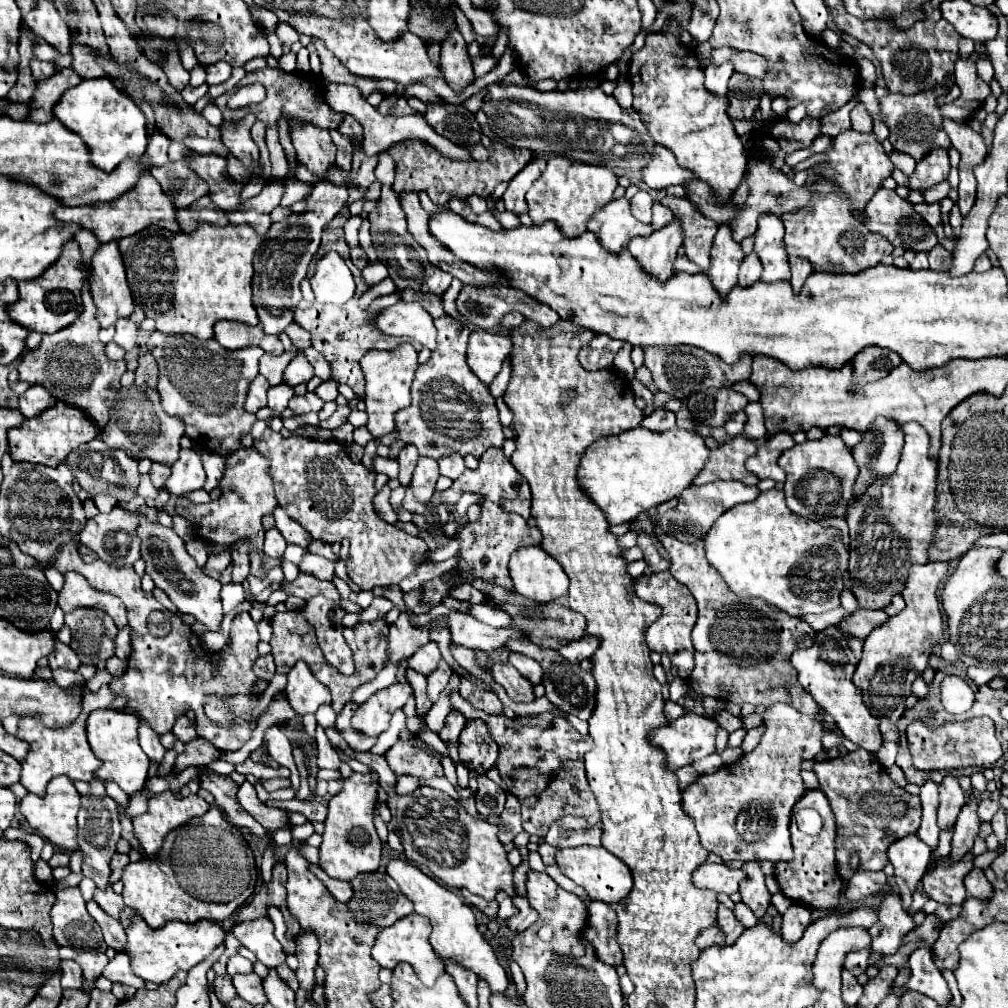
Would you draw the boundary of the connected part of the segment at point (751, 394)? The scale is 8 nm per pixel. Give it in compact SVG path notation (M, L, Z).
M744 380L744 382L734 382L732 388L734 388L736 392L740 392L740 394L744 394L750 402L758 402L758 398L760 398L758 390L756 390L748 380Z

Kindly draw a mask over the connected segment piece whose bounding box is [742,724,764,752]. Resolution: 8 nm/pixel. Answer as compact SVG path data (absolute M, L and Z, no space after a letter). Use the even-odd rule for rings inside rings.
M760 724L758 728L752 728L752 730L748 730L748 734L746 734L744 742L742 742L742 746L744 746L744 752L752 752L752 750L758 746L758 742L760 742L762 734L764 734L764 724Z

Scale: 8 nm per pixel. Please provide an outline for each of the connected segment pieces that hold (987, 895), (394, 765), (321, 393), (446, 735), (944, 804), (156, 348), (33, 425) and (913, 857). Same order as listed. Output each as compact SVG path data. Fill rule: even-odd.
M974 868L974 870L966 876L964 886L966 886L966 894L968 894L968 896L980 898L980 900L990 900L990 898L992 898L992 886L990 886L990 882L986 880L984 870L980 870L980 868Z
M412 734L410 740L400 738L384 756L396 776L412 776L422 782L444 776L440 756L418 734Z
M333 380L322 382L318 388L315 390L316 395L318 395L324 402L333 401L338 396L338 384Z
M452 708L448 718L446 718L446 724L444 724L442 732L440 732L440 738L450 740L450 742L458 742L458 736L460 736L464 724L466 724L466 718L456 708Z
M948 774L940 782L940 808L938 808L938 826L942 830L950 828L956 822L960 808L966 802L966 794L958 784L958 778Z
M152 332L148 338L148 348L154 352L156 362L160 366L160 378L158 378L158 394L160 402L166 414L178 416L186 426L186 436L200 448L214 452L218 456L228 456L240 448L240 438L244 434L250 434L252 424L256 422L256 414L248 414L244 408L246 392L250 382L258 374L258 360L264 354L258 346L248 346L242 350L226 350L218 346L216 340L200 342L200 338L192 338L192 334L164 334L164 332Z
M56 402L42 414L24 420L22 426L8 430L8 442L10 442L10 454L16 462L58 466L66 460L66 456L72 450L76 450L80 444L88 444L90 440L100 438L100 434L102 434L100 426L88 420L88 414L84 414L84 410L78 410L76 406L66 406L64 402Z
M916 834L904 836L896 842L892 842L892 846L888 848L888 858L894 866L896 884L900 888L902 906L906 912L910 910L912 894L928 868L930 856L932 856L932 848L928 848L924 842L920 842L920 838L916 838Z

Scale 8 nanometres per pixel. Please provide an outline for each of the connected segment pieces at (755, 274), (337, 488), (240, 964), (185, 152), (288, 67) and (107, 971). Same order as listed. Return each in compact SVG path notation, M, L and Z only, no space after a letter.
M756 252L748 254L742 264L740 264L740 274L738 274L738 284L740 286L752 286L756 280L760 280L762 274L762 266L760 266L760 258L756 258Z
M268 427L260 440L254 440L254 446L268 456L278 504L290 518L304 526L314 540L332 544L348 538L350 559L346 565L347 573L360 590L400 584L424 562L428 552L426 542L406 534L390 522L384 522L376 514L372 506L376 474L360 462L352 462L340 442L302 436L284 438L280 432Z
M232 956L228 962L228 974L238 974L238 972L248 972L244 968L252 968L252 962L242 958L242 956Z
M172 140L170 148L168 148L168 156L170 156L172 162L174 162L174 160L188 158L190 154L192 154L192 150L188 150L188 146L184 146L184 142L174 142L174 140Z
M292 51L283 54L278 60L278 65L285 72L294 72L296 70L296 54Z
M118 952L110 962L108 966L104 968L102 972L108 980L112 982L122 982L122 984L128 984L128 986L134 986L134 988L142 988L144 986L144 980L142 978L136 978L130 970L130 958L128 954L124 952Z

